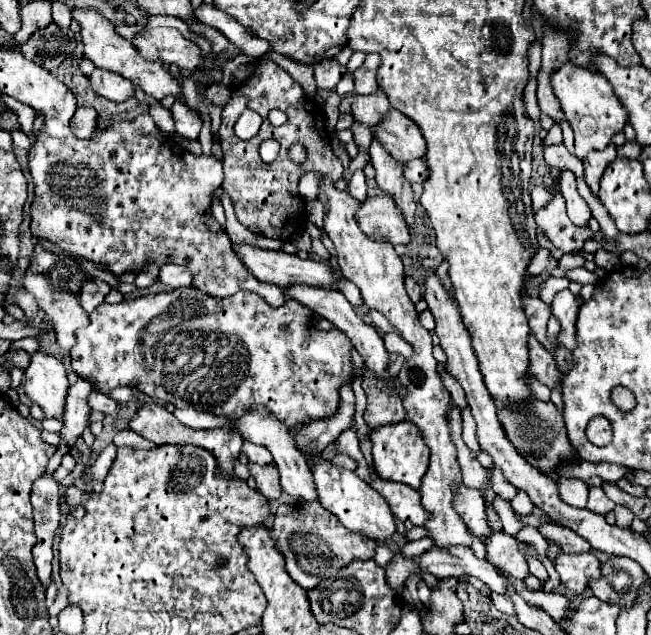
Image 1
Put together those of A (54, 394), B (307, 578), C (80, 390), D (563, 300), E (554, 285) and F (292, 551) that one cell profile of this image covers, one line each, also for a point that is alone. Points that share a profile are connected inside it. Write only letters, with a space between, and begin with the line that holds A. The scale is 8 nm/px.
A
B F
C
D
E

